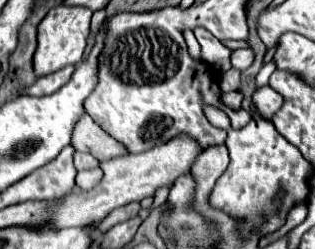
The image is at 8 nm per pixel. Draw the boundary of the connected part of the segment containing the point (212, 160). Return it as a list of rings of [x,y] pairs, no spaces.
[[[225,143],[223,145],[213,145],[197,161],[199,163],[195,163],[193,169],[191,169],[193,179],[195,179],[193,203],[195,203],[195,209],[199,213],[211,213],[213,209],[209,207],[207,199],[209,199],[209,193],[211,193],[215,181],[223,175],[229,165],[227,145]]]

